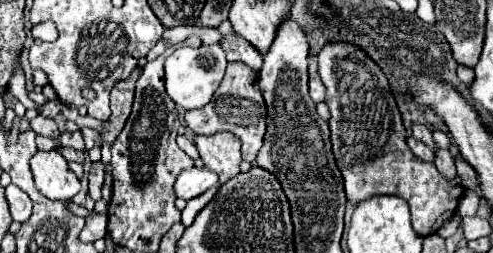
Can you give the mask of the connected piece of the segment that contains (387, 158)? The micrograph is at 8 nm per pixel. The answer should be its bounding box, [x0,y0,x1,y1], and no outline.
[318,40,462,236]

